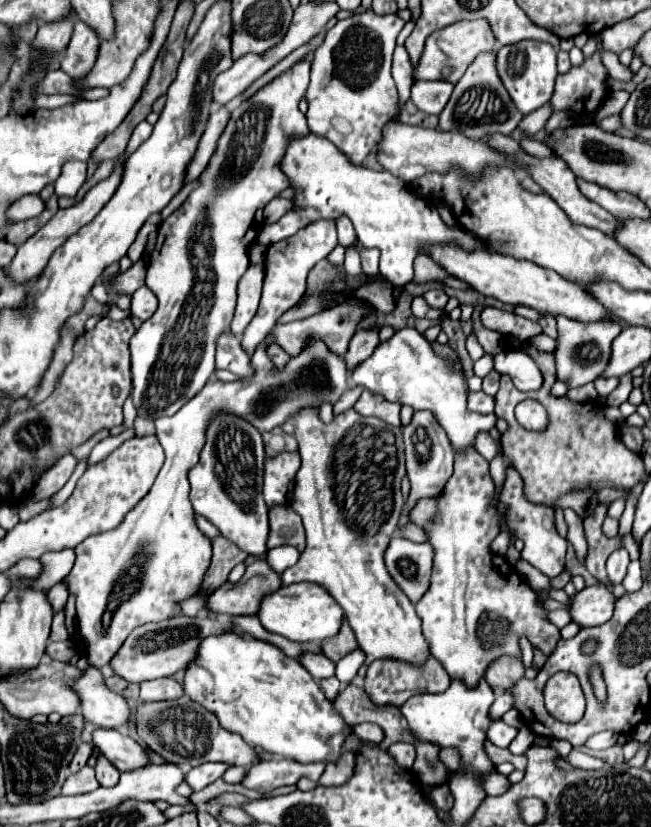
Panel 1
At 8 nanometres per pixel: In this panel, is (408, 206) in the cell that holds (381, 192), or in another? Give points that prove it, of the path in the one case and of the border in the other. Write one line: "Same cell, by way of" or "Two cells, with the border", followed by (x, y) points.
Same cell, by way of (396, 197)

